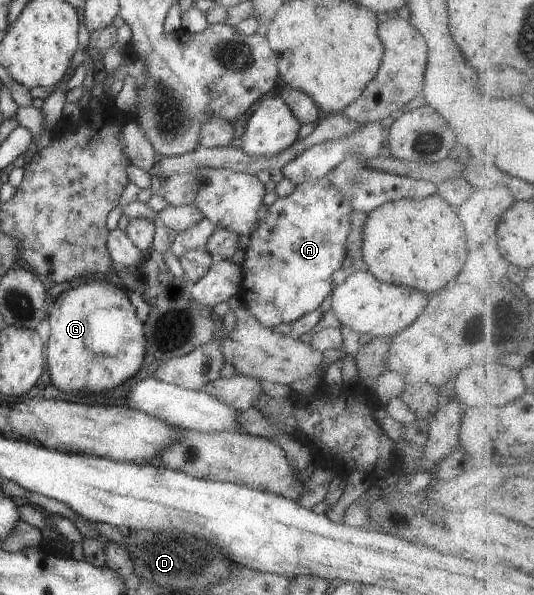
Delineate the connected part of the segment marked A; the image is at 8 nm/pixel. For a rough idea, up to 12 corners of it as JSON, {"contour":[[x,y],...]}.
{"contour":[[296,185],[244,246],[239,295],[272,329],[319,309],[354,208]]}

